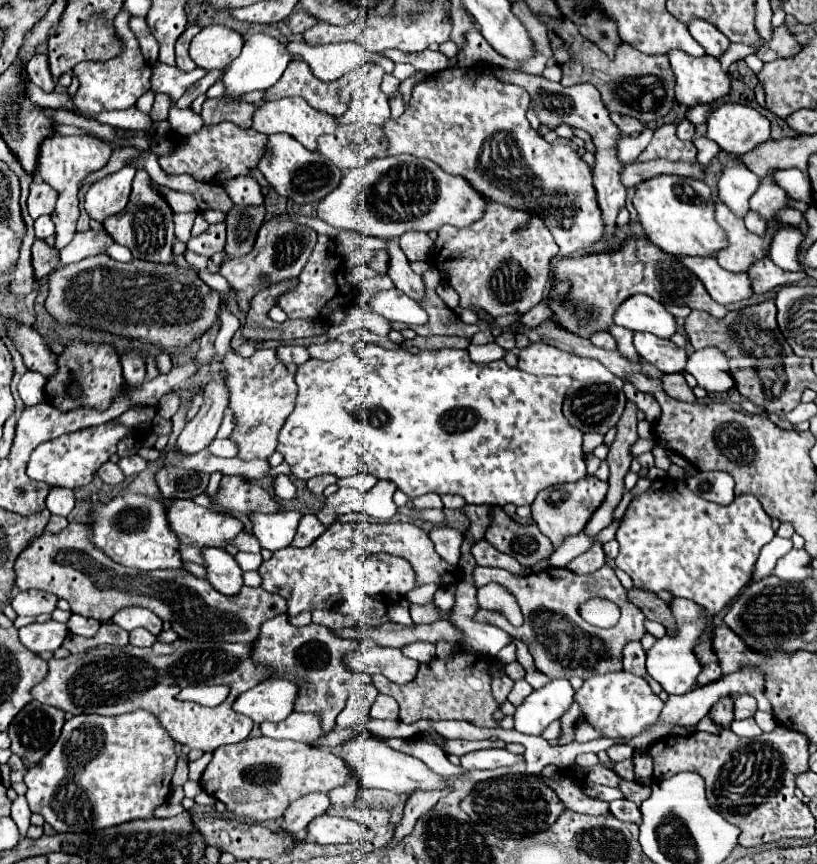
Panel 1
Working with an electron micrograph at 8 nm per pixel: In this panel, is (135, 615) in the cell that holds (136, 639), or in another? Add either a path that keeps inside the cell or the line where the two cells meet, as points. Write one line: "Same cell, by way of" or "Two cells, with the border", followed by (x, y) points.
Two cells, with the border (129, 633), (132, 630), (135, 630), (136, 628), (142, 627), (146, 630), (149, 630), (150, 632), (152, 632), (152, 634), (155, 634), (157, 636)

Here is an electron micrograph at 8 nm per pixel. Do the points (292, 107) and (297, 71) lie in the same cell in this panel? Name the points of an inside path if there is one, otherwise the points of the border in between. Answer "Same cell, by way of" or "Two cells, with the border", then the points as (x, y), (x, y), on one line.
Two cells, with the border (263, 101), (279, 100), (280, 98), (287, 97), (302, 97), (312, 105), (312, 108), (330, 114), (330, 116), (335, 116), (338, 119)

